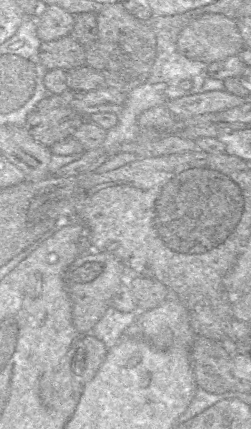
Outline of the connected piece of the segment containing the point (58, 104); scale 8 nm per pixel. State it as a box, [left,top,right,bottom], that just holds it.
[25,94,83,147]

